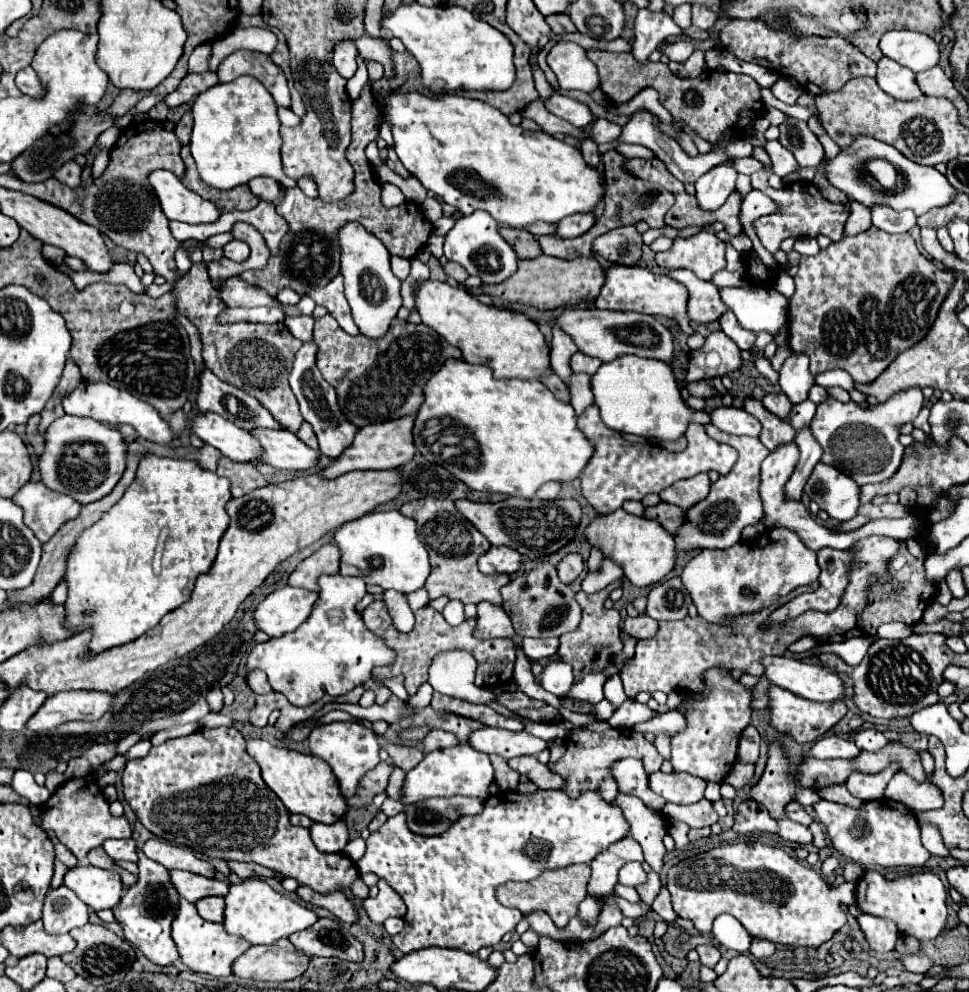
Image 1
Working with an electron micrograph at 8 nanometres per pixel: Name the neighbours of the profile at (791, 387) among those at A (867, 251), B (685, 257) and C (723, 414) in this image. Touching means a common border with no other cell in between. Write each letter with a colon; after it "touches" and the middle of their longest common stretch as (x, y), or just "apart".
A: touches (808, 359)
B: apart
C: apart

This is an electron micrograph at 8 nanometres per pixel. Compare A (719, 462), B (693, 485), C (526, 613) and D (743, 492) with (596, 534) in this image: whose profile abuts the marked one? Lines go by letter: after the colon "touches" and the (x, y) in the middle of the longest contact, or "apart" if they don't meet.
A: touches (610, 513)
B: apart
C: apart
D: touches (675, 544)

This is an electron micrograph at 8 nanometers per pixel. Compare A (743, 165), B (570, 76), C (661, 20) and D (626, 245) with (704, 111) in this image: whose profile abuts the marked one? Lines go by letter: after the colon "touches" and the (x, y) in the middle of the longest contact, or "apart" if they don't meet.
A: apart
B: touches (596, 67)
C: touches (637, 59)
D: apart

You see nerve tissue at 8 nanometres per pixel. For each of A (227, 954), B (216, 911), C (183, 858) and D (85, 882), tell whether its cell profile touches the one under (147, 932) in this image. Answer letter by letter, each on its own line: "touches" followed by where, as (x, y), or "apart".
A: touches (171, 929)
B: apart
C: touches (154, 860)
D: touches (120, 899)

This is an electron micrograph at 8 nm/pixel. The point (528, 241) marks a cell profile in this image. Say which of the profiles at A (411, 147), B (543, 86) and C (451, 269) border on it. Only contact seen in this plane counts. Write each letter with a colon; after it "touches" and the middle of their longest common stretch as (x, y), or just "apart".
A: touches (512, 227)
B: apart
C: apart

